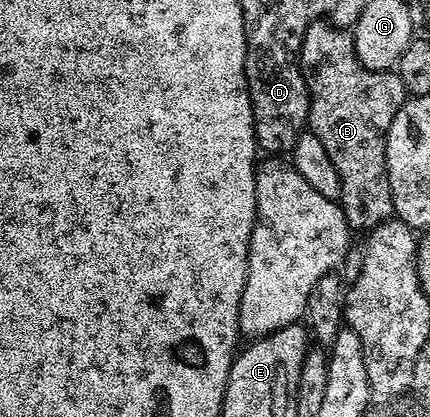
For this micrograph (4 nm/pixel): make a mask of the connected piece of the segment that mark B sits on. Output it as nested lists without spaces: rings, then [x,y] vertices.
[[[327,21],[311,23],[306,29],[304,40],[300,46],[300,69],[304,75],[309,91],[309,115],[307,126],[322,141],[330,161],[334,161],[334,169],[338,169],[340,182],[339,204],[353,232],[367,233],[379,223],[393,218],[392,190],[390,177],[386,169],[386,137],[390,129],[390,121],[403,105],[406,92],[404,83],[395,70],[371,71],[366,69],[354,53],[354,41],[351,30],[333,27]]]

